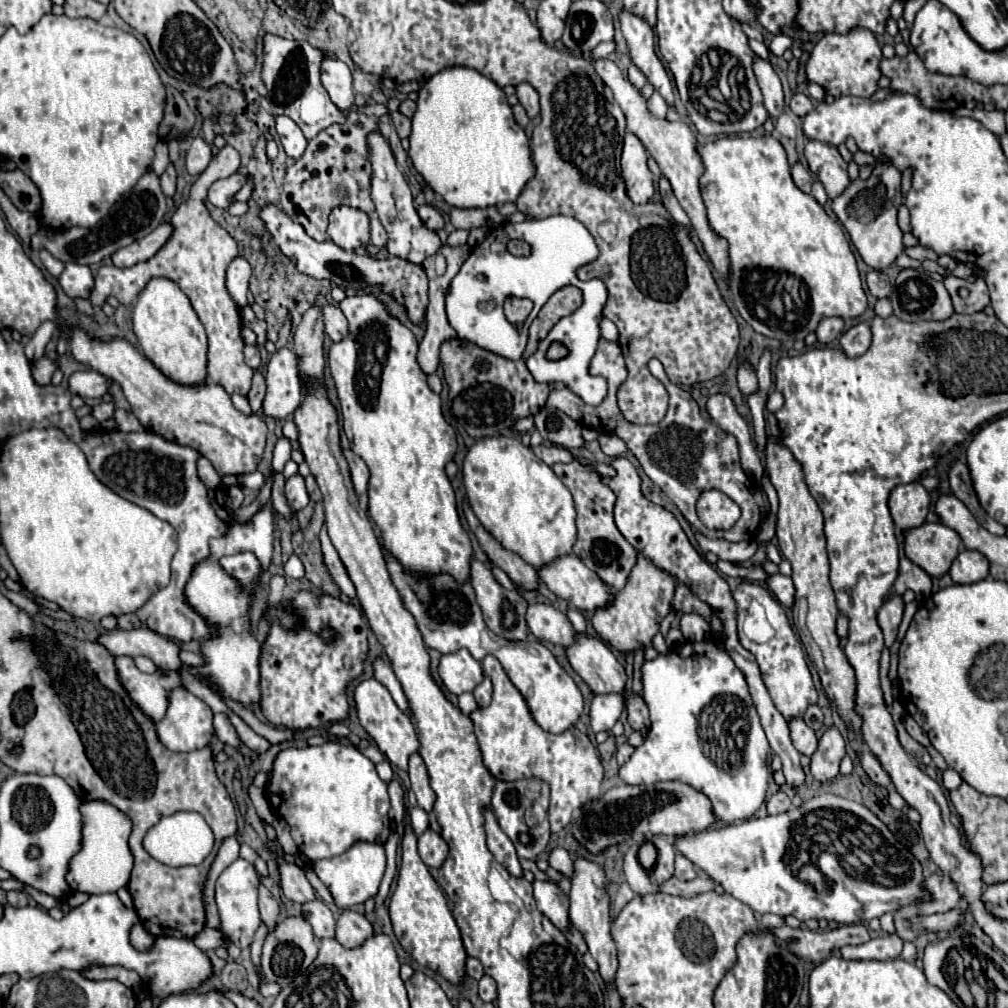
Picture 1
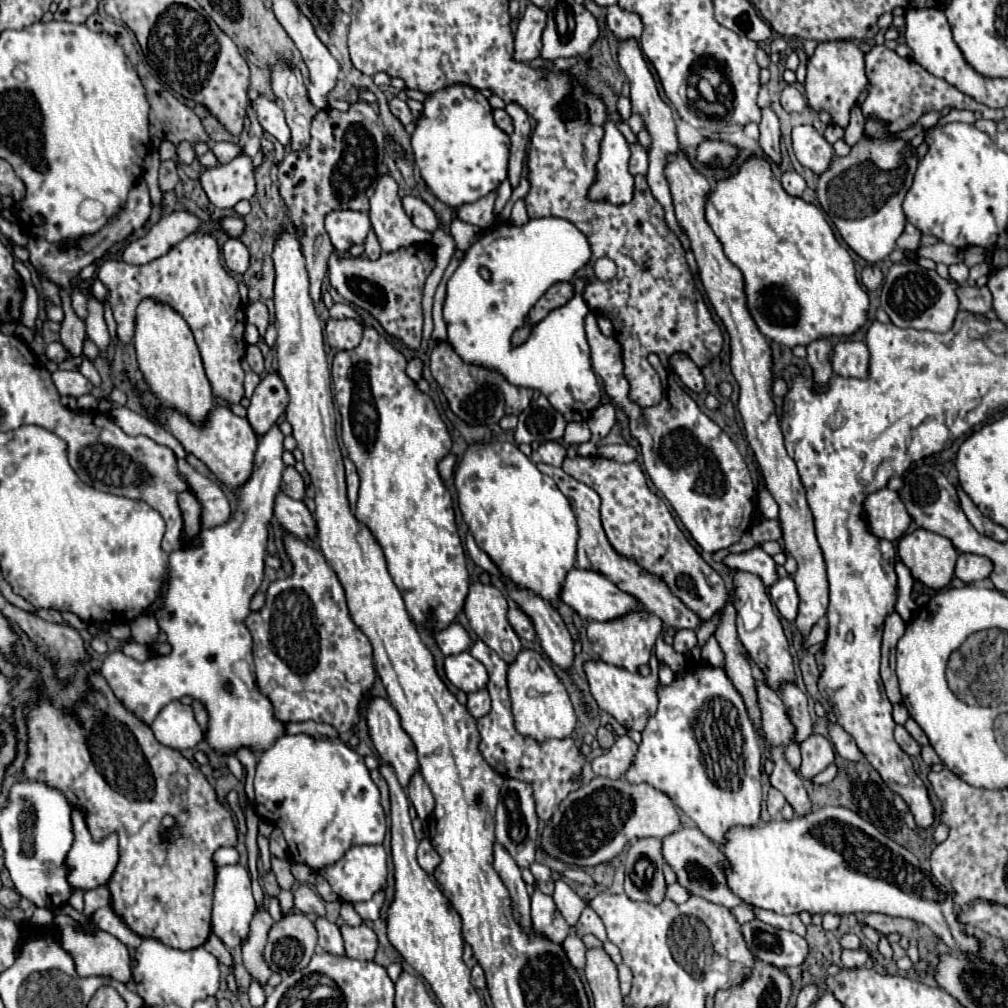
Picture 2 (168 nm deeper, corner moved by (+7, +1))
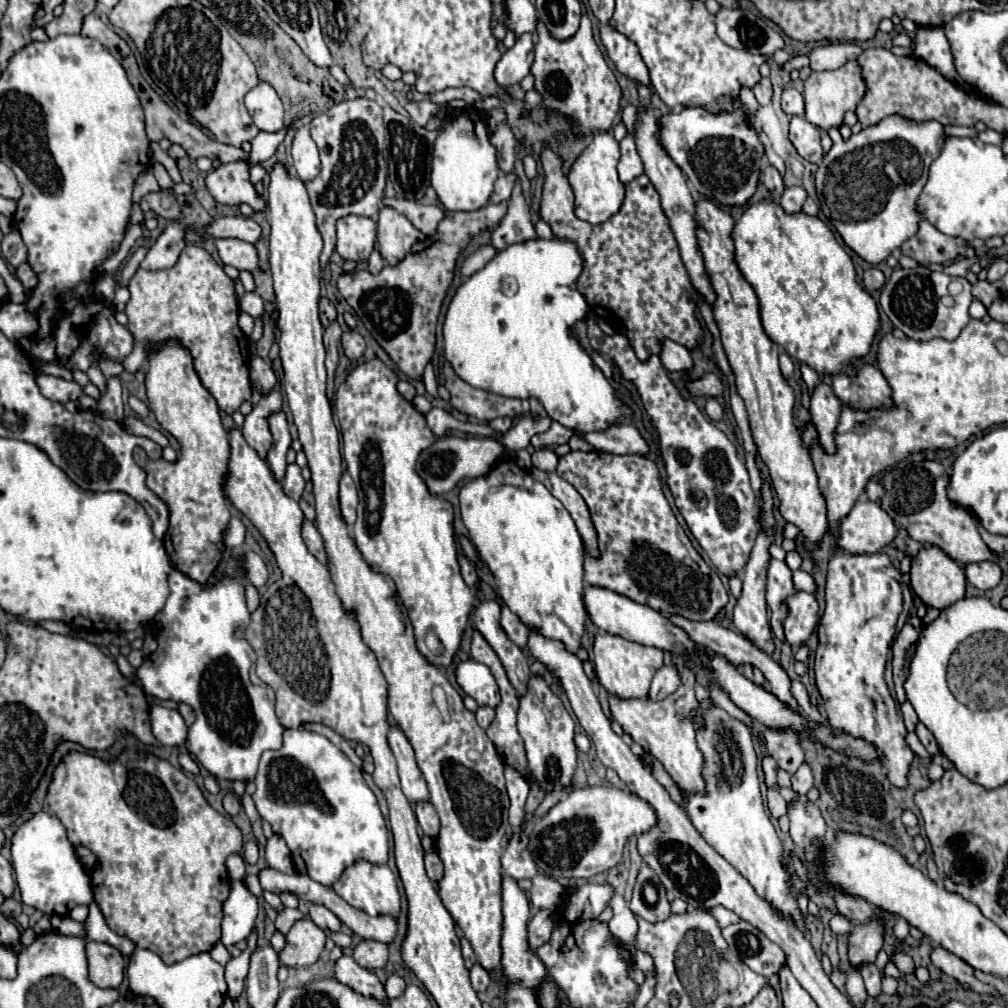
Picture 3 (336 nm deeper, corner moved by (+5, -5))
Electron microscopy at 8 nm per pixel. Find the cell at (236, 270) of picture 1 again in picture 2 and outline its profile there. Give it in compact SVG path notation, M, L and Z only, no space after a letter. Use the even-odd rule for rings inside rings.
M230 237L224 245L222 245L222 257L226 261L226 267L238 275L246 273L248 263L250 263L250 255L246 245L240 239Z

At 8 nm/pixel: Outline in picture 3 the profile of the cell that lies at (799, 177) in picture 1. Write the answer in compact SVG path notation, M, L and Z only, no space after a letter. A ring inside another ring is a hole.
M786 187L782 197L780 197L780 205L784 207L786 213L796 213L802 209L806 201L806 191L804 187Z

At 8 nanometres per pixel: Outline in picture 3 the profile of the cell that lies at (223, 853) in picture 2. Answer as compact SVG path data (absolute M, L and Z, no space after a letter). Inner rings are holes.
M234 853L226 859L226 869L228 869L230 879L234 879L234 881L244 879L244 859L238 853Z

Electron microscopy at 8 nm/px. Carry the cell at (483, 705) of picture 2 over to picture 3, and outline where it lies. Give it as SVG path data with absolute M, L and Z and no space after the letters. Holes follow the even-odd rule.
M478 707L478 711L476 711L476 721L478 721L478 725L482 727L482 729L486 729L488 725L490 725L490 721L494 719L494 709L492 707Z

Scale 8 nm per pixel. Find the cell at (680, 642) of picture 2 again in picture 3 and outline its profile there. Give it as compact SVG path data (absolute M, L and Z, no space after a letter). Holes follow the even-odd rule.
M672 663L672 665L664 665L656 671L654 679L652 679L652 687L650 687L650 697L652 699L664 699L666 695L672 695L672 691L678 689L680 685L680 673L678 673L678 667Z

